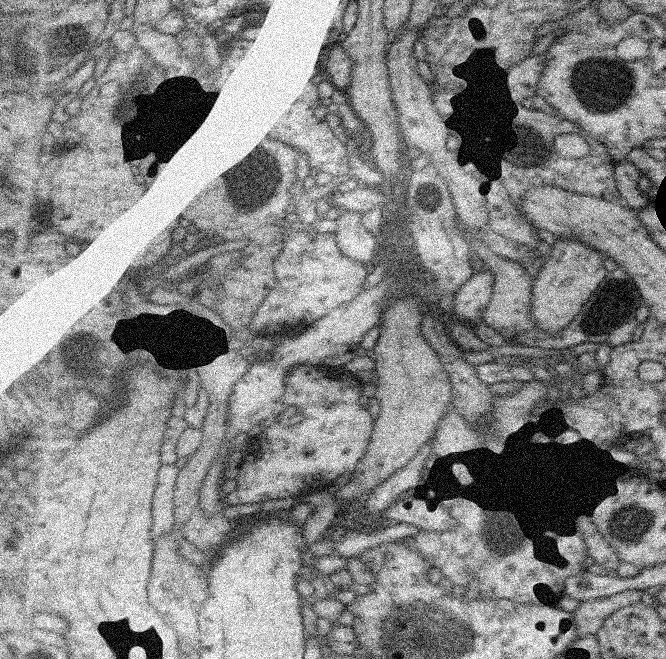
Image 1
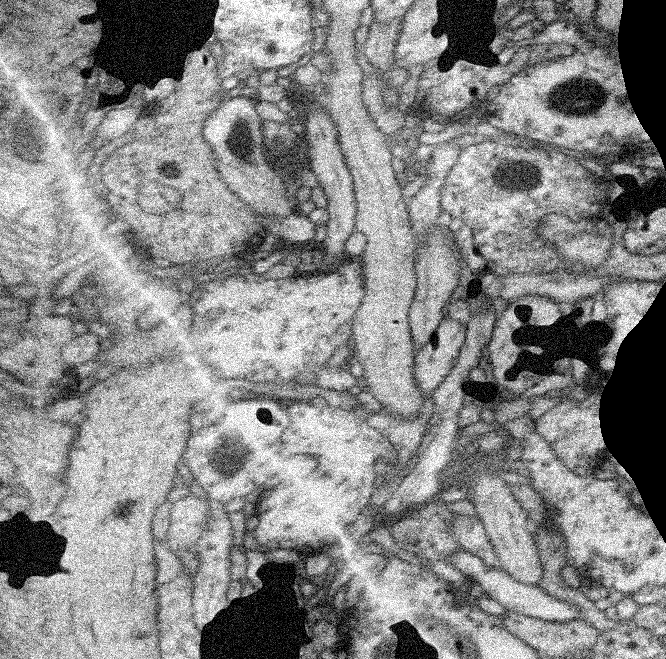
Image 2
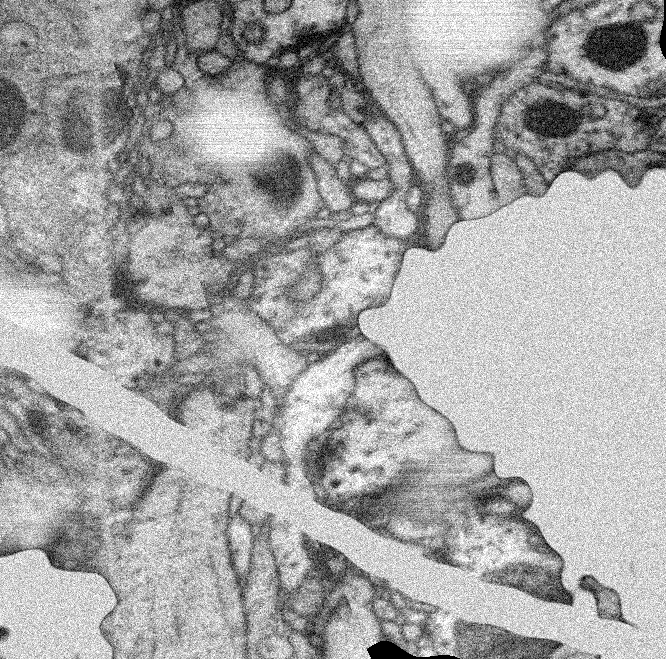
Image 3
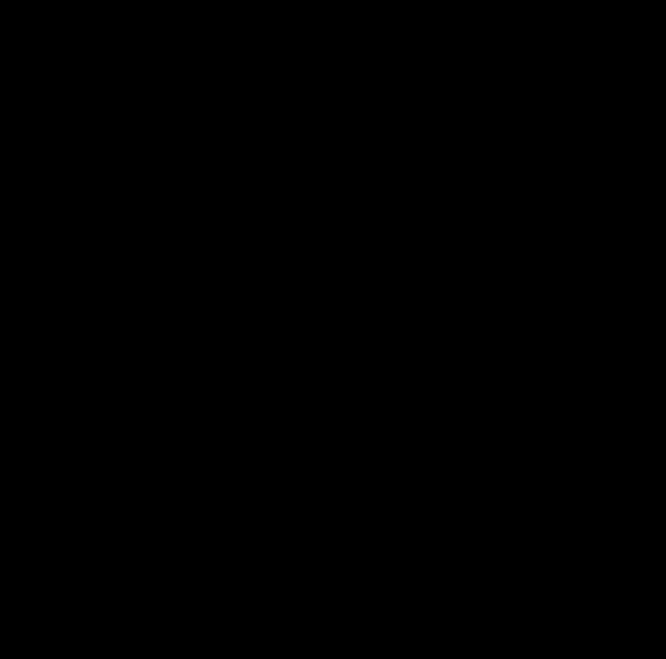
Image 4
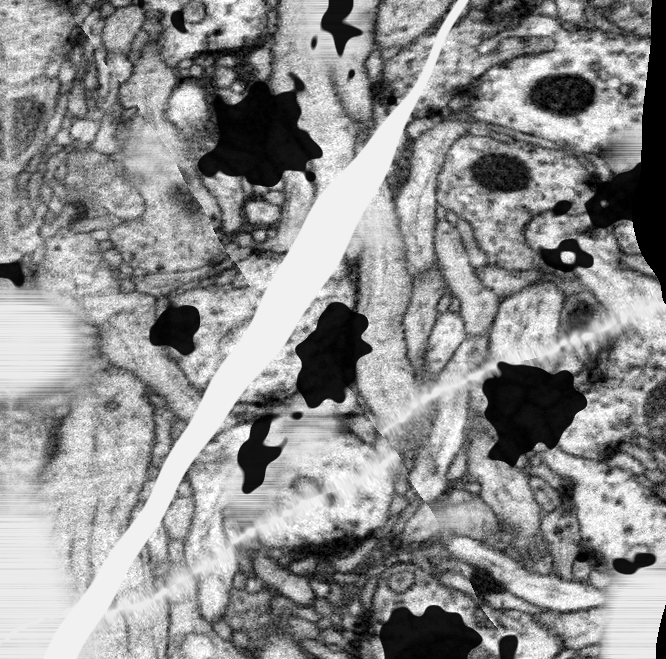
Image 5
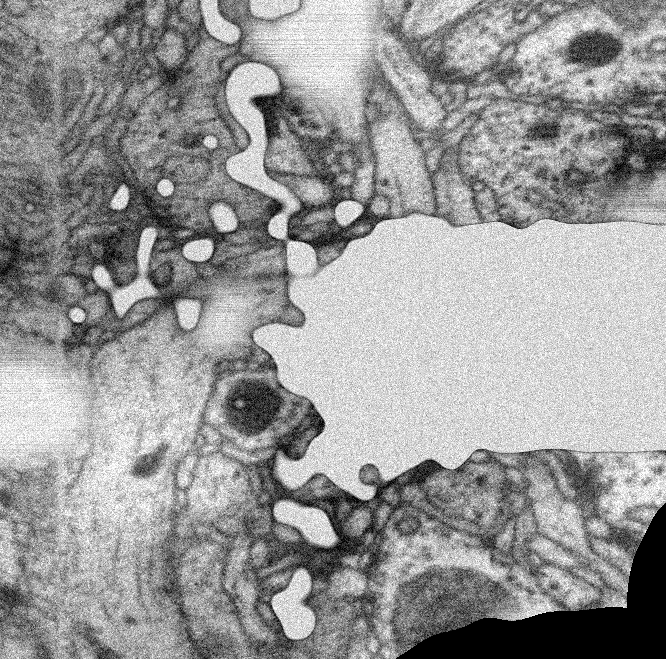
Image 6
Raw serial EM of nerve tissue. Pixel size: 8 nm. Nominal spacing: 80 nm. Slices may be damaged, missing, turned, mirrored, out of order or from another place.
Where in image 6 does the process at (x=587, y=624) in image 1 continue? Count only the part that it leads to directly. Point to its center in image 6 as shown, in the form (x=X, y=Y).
(x=576, y=594)

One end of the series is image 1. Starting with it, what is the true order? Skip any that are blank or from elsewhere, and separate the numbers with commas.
1, 3, 5, 2, 6

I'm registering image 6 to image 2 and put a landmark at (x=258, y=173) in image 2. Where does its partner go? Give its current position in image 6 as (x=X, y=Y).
(x=280, y=141)

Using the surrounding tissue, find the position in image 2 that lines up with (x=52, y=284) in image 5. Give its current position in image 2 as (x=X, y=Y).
(x=85, y=288)

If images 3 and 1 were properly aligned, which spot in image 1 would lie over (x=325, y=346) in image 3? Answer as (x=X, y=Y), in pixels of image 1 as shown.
(x=268, y=346)

